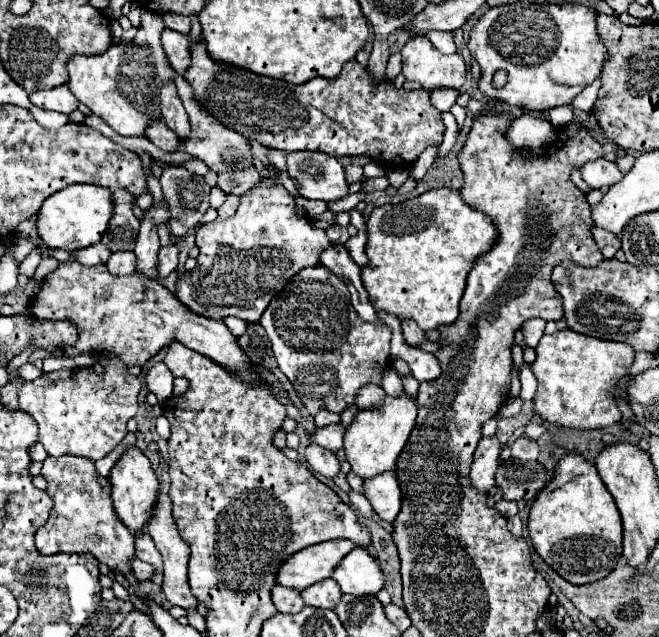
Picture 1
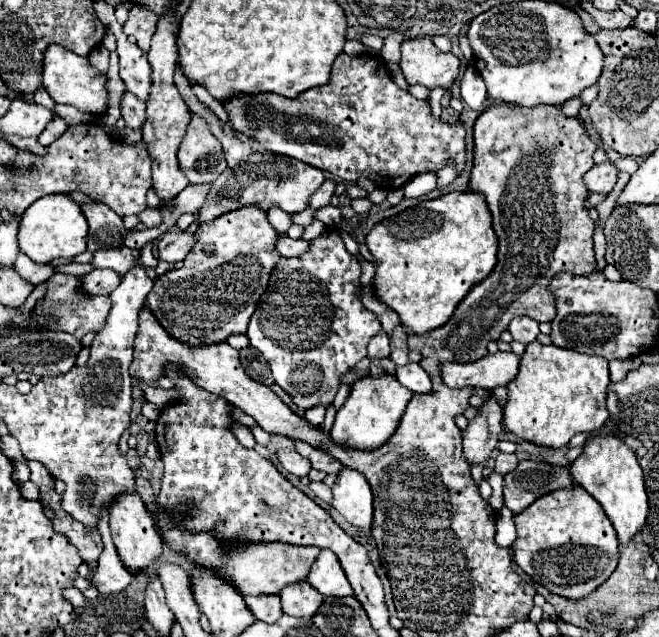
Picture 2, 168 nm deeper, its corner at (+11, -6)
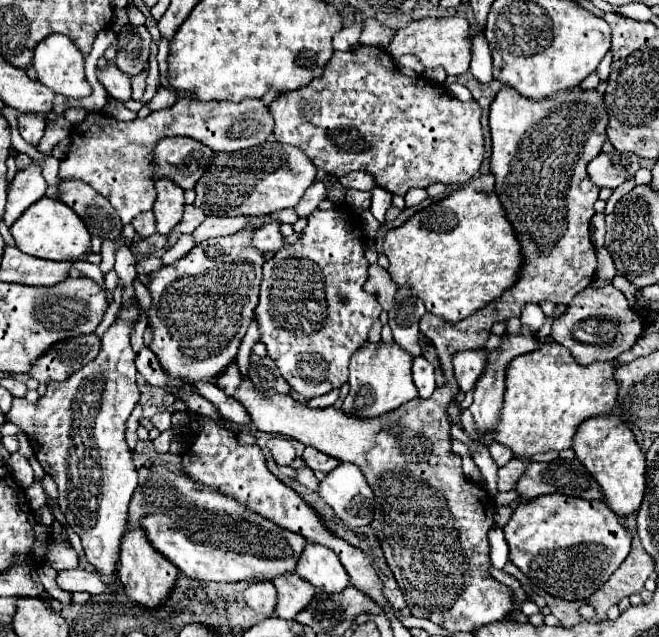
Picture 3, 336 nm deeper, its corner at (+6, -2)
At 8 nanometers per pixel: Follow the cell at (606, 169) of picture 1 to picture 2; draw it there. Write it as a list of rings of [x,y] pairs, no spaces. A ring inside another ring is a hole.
[[[603,162],[603,164],[595,164],[587,174],[585,174],[585,184],[589,188],[589,192],[601,192],[601,194],[609,194],[617,182],[619,170],[613,162]]]

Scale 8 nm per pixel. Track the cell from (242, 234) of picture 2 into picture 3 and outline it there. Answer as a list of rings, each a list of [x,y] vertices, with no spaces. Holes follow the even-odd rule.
[[[244,226],[236,234],[210,238],[208,242],[202,242],[202,246],[194,246],[180,262],[152,272],[152,282],[148,284],[152,294],[148,322],[154,328],[154,340],[150,342],[150,350],[158,356],[168,376],[180,378],[182,382],[212,382],[214,374],[222,372],[226,364],[236,358],[238,346],[254,320],[262,266],[266,262],[264,252],[252,246],[252,236],[256,230],[258,228],[254,226]]]

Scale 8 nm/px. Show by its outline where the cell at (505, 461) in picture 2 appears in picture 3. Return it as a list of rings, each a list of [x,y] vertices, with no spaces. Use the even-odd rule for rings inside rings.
[[[512,458],[508,464],[504,464],[498,472],[498,490],[500,492],[512,490],[514,482],[518,482],[524,468],[526,468],[526,464],[520,458]]]

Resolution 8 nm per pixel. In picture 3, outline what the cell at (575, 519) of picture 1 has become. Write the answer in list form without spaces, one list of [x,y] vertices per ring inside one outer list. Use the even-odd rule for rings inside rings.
[[[562,494],[520,502],[504,526],[504,536],[510,542],[510,560],[538,588],[564,600],[592,596],[626,560],[632,540],[620,518],[604,502]]]

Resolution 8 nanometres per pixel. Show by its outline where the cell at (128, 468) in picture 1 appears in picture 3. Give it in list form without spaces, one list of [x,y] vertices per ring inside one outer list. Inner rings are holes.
[[[128,526],[124,536],[122,536],[122,544],[120,544],[120,580],[124,584],[124,592],[128,594],[128,598],[144,608],[158,608],[160,604],[164,604],[166,596],[170,594],[176,578],[178,578],[178,568],[174,564],[170,564],[170,560],[160,554],[154,546],[150,546],[150,540],[146,538],[146,530],[142,526]]]

